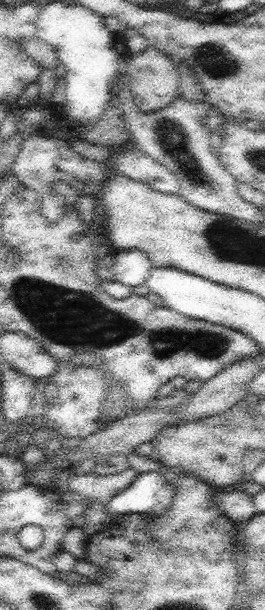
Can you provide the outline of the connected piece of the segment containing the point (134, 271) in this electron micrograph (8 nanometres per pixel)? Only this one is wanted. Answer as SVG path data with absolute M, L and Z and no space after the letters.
M138 249L112 251L113 265L111 266L114 280L130 287L146 283L150 273L155 269L150 256Z

